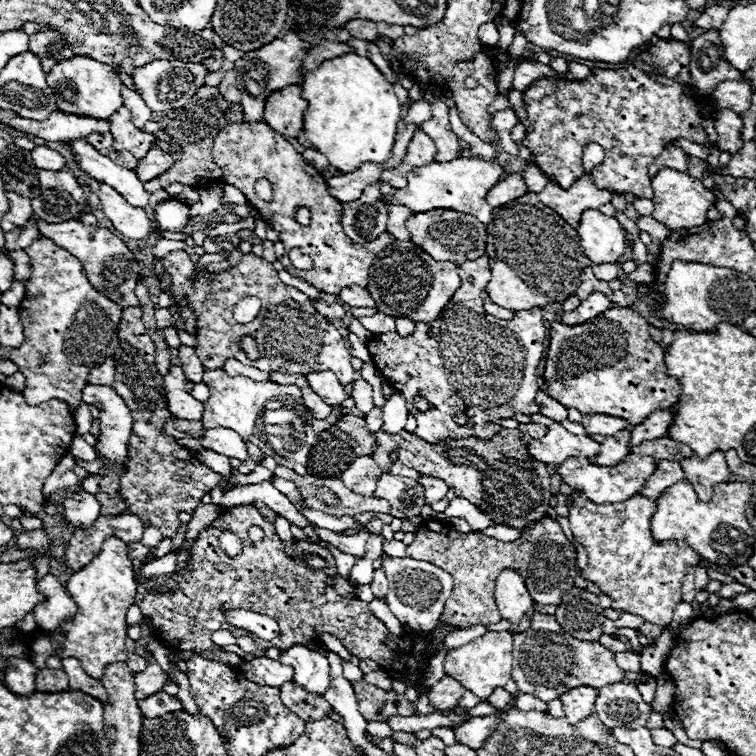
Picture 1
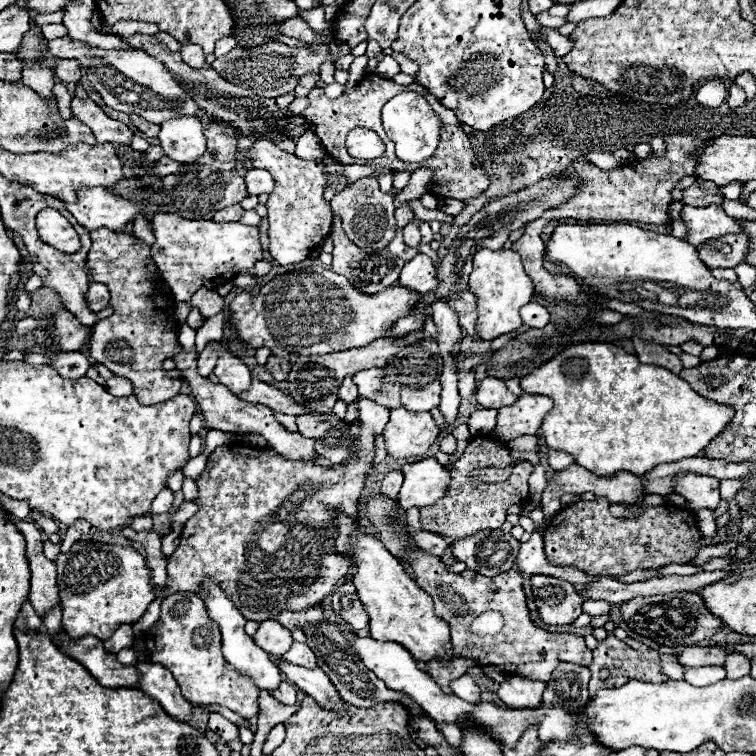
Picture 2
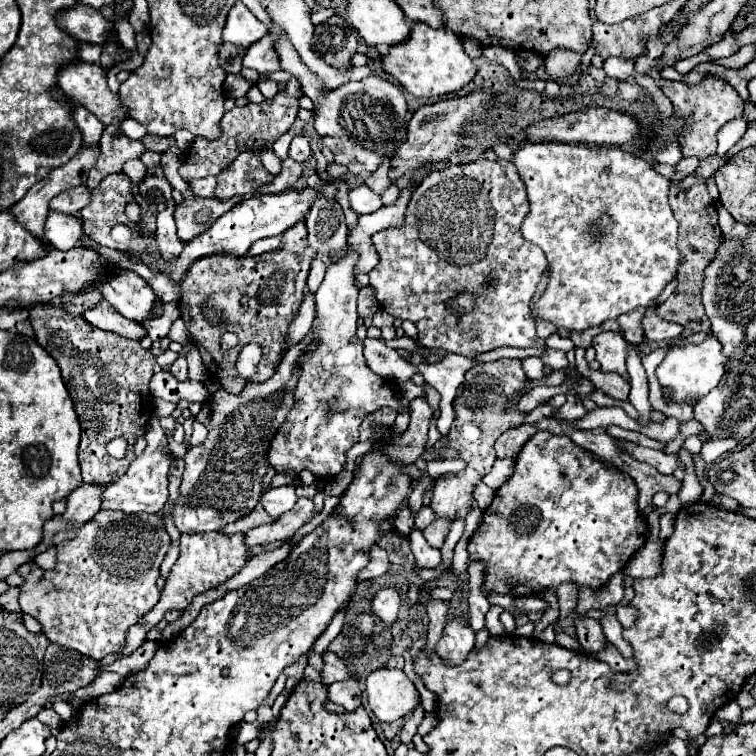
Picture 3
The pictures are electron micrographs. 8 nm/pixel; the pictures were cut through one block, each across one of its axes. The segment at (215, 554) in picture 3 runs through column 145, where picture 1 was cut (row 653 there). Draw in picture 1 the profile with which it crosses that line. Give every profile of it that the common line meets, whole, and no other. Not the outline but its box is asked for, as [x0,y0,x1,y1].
[616,646,644,672]

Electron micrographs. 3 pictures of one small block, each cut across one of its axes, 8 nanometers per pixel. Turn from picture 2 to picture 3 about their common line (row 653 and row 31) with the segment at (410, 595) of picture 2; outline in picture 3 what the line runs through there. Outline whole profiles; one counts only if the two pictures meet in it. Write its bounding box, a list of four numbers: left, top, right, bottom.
[382,22,476,96]

